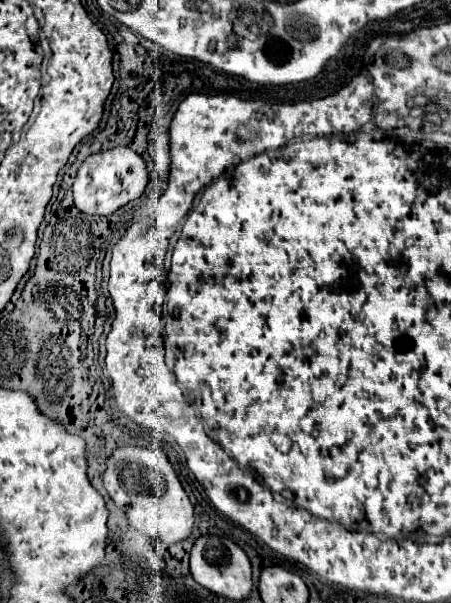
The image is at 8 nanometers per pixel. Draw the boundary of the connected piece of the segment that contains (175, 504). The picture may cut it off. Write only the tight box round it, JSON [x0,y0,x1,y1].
[103,445,195,543]

